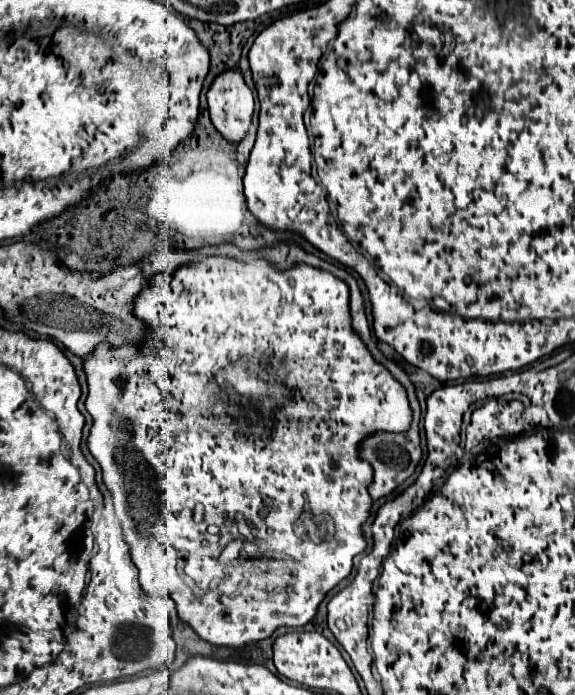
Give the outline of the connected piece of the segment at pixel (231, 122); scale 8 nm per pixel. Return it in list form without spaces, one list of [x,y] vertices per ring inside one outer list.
[[[237,69],[221,73],[207,91],[207,101],[215,129],[229,143],[239,143],[249,131],[255,105],[241,73]]]

